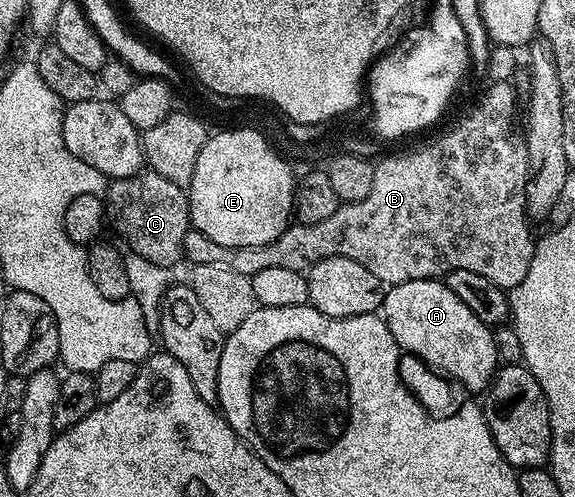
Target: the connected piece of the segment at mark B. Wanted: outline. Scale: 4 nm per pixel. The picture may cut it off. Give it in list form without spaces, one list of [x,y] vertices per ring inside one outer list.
[[[510,81],[490,83],[488,85],[489,93],[486,96],[479,97],[477,105],[466,116],[459,117],[442,136],[437,136],[434,140],[419,145],[418,148],[405,148],[402,152],[393,152],[390,156],[383,157],[381,161],[376,161],[373,169],[373,181],[371,182],[371,194],[367,194],[367,198],[363,198],[359,202],[342,203],[335,210],[335,214],[331,214],[331,218],[314,224],[290,223],[289,227],[283,230],[283,234],[275,242],[263,246],[243,246],[242,248],[224,248],[219,246],[219,242],[211,242],[211,238],[207,238],[207,234],[191,230],[185,236],[184,259],[186,261],[189,259],[190,265],[202,264],[203,262],[225,263],[227,266],[231,266],[231,270],[239,270],[239,274],[251,278],[255,274],[259,274],[259,270],[267,270],[270,266],[283,266],[286,270],[305,272],[323,258],[346,256],[351,258],[351,262],[359,262],[359,266],[367,266],[367,270],[371,270],[371,274],[375,274],[375,278],[379,278],[382,285],[385,286],[402,284],[408,280],[444,278],[451,270],[475,270],[475,274],[483,274],[483,278],[495,282],[495,286],[506,290],[519,286],[519,282],[523,282],[523,278],[527,278],[527,270],[531,266],[535,235],[533,236],[532,230],[529,229],[531,217],[525,211],[525,191],[529,181],[529,155],[522,137],[518,133],[517,136],[513,133],[513,115],[517,112],[517,92],[512,86],[513,84]]]

